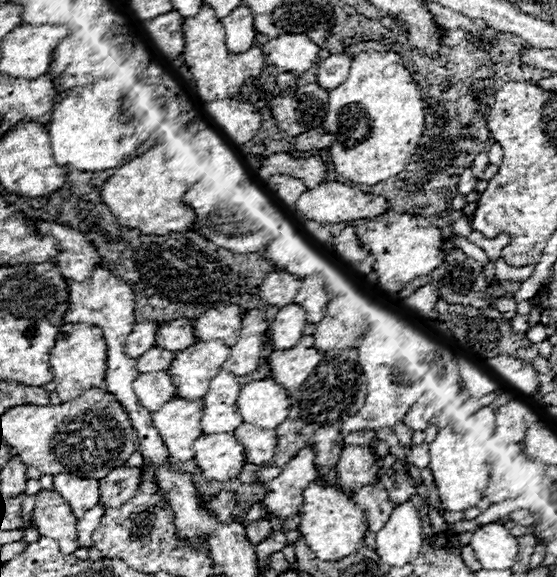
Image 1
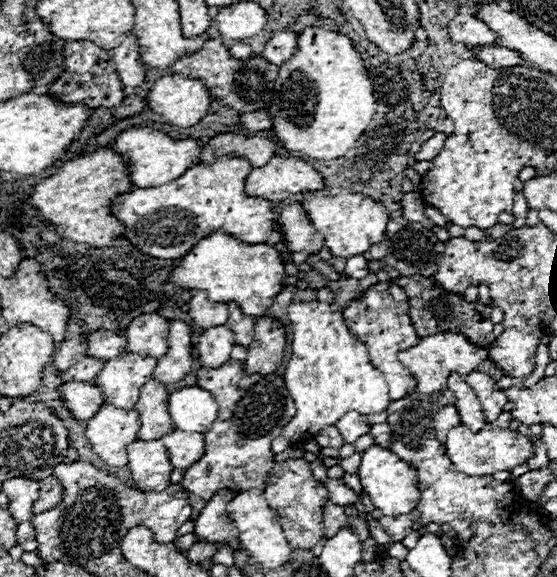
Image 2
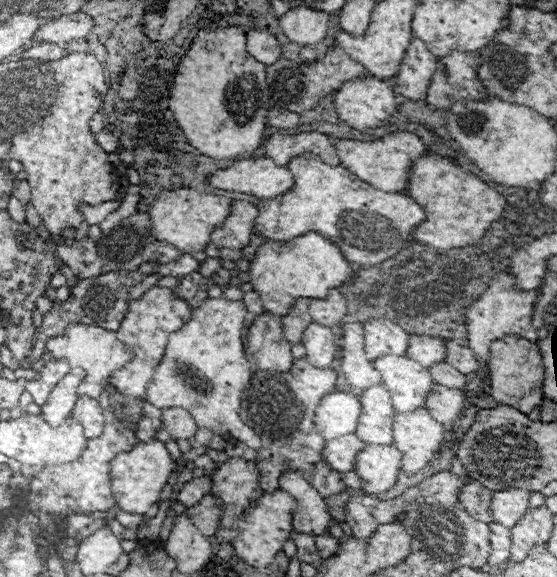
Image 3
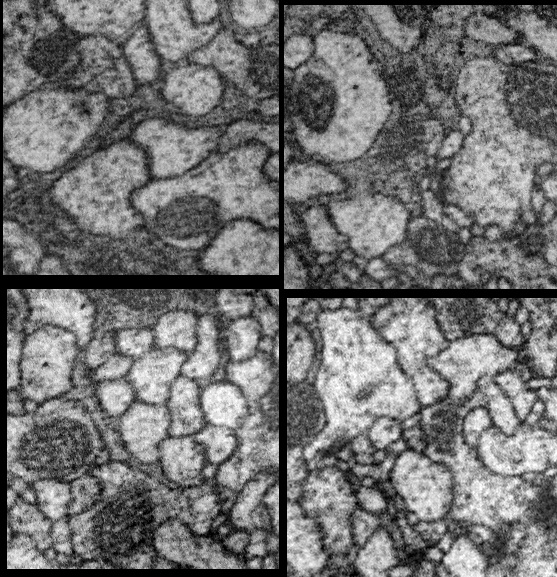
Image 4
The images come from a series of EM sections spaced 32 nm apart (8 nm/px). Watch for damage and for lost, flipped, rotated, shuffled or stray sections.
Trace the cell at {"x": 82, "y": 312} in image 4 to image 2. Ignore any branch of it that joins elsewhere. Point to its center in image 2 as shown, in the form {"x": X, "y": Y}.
{"x": 23, "y": 299}

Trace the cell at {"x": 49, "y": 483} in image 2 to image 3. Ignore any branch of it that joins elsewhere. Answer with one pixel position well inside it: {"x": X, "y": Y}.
{"x": 475, "y": 499}

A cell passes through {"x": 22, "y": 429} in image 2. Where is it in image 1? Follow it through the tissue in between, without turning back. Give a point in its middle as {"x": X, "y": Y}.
{"x": 91, "y": 437}

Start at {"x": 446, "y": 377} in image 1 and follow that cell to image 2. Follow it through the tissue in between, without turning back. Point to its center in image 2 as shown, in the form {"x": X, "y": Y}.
{"x": 328, "y": 372}

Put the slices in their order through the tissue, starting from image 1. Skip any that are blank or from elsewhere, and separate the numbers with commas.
1, 3, 4, 2

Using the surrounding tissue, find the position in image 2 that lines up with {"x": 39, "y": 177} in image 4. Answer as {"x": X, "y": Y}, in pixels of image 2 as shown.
{"x": 23, "y": 182}

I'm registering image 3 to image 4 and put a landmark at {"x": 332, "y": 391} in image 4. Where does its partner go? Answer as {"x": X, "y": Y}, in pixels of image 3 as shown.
{"x": 232, "y": 382}

